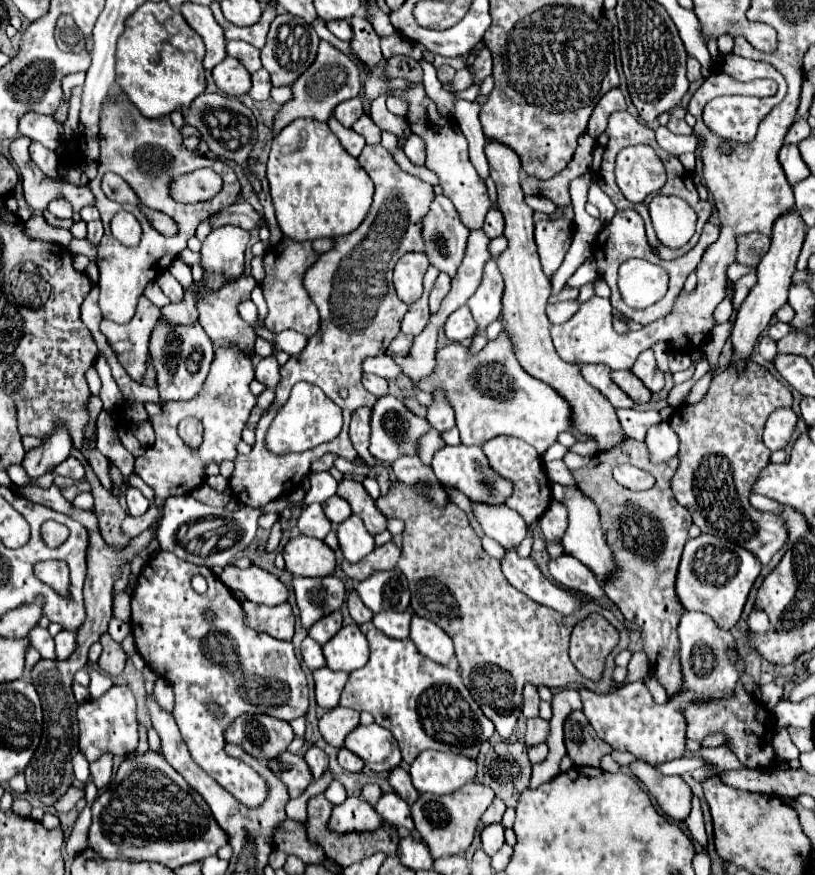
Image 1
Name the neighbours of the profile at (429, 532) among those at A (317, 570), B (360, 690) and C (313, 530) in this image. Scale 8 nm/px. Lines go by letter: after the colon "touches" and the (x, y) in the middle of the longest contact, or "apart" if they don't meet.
A: apart
B: touches (475, 700)
C: apart

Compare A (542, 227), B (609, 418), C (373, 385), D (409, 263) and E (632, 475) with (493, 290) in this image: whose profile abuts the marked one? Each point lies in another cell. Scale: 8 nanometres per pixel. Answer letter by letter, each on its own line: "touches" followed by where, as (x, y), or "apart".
A: apart
B: touches (503, 286)
C: apart
D: apart
E: apart

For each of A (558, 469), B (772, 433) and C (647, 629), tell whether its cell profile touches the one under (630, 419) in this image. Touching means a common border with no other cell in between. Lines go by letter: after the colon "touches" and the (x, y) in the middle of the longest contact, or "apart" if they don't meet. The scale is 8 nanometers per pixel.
A: apart
B: apart
C: touches (636, 439)

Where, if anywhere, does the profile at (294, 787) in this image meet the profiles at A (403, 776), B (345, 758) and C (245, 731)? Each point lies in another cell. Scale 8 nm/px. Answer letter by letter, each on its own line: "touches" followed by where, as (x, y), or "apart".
A: apart
B: apart
C: touches (278, 755)

